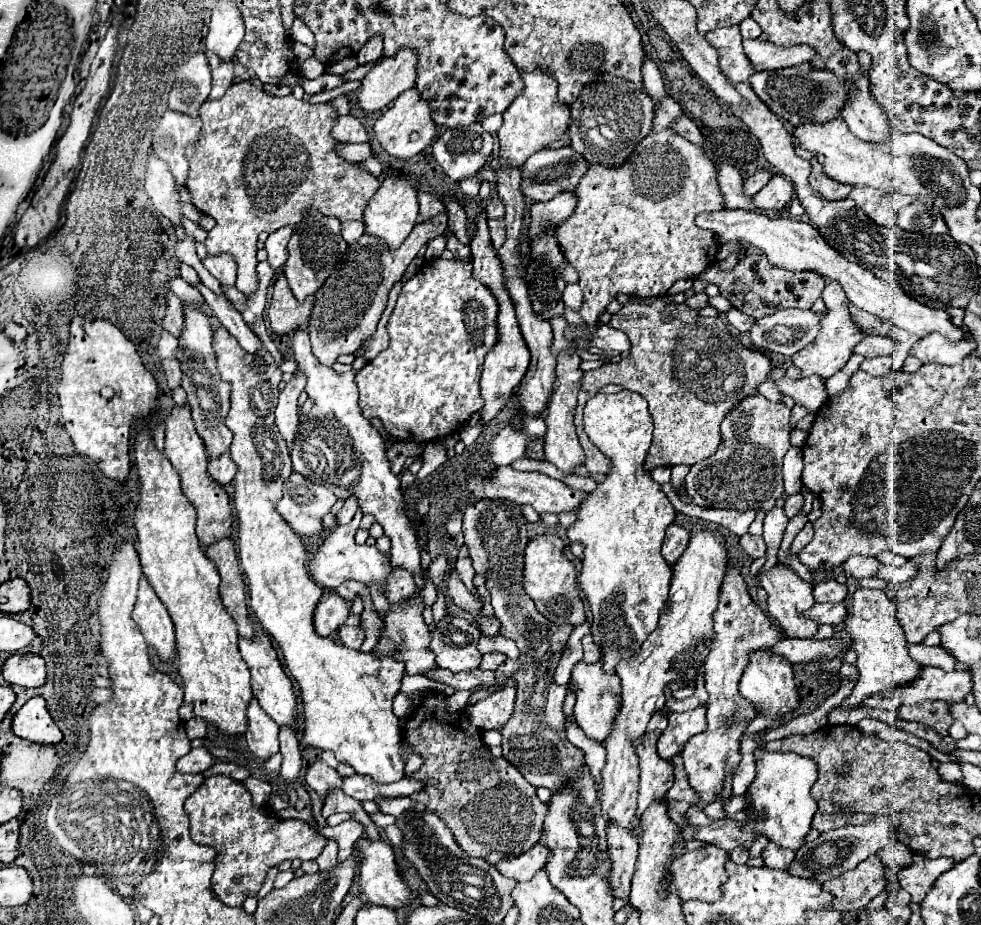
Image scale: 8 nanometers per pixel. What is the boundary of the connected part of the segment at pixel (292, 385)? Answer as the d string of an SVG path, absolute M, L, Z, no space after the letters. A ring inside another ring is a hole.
M296 370L292 374L292 380L284 386L284 390L278 396L278 406L274 410L276 414L276 426L280 428L280 434L284 436L286 442L294 440L296 428L298 428L298 396L302 394L306 384L306 376Z

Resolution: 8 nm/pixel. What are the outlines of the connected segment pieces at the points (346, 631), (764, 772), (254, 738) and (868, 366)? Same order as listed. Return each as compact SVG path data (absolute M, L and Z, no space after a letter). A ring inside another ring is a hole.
M342 624L338 628L338 638L342 644L346 644L346 648L360 648L360 644L364 640L364 630L360 626Z
M760 734L754 736L754 740L758 742L758 748L754 750L756 778L744 792L746 804L742 812L746 820L742 822L742 830L756 832L784 848L796 850L800 848L800 844L804 844L818 806L810 794L810 788L818 780L818 768L816 762L808 756L800 756L794 752L768 752L760 738Z
M258 700L248 702L248 730L246 730L248 748L256 758L268 760L278 752L278 726L274 720L260 708Z
M876 356L876 358L866 358L860 368L872 376L882 376L892 368L892 356Z

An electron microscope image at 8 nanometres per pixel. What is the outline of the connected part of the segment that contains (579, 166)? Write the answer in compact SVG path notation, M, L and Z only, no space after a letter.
M570 146L540 150L522 166L520 190L528 200L550 200L560 188L576 188L588 162Z

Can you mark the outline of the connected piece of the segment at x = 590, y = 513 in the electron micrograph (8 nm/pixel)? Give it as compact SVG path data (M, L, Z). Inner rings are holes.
M620 390L618 394L594 394L584 406L584 432L610 460L610 470L606 472L606 478L582 500L576 512L576 522L566 530L566 536L570 542L580 542L584 546L580 586L592 610L592 638L602 650L604 670L614 672L620 658L632 656L636 652L636 642L644 642L656 628L658 616L666 606L672 572L662 558L660 548L666 528L676 518L676 510L660 490L660 484L654 482L650 472L644 468L644 458L652 442L652 418L646 400L640 394L630 390Z

